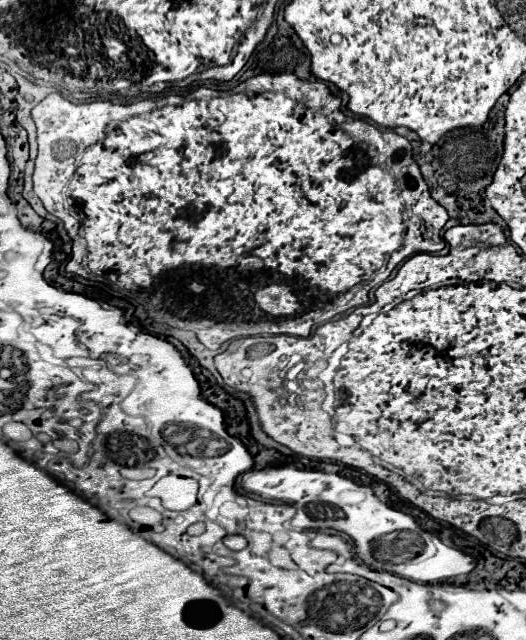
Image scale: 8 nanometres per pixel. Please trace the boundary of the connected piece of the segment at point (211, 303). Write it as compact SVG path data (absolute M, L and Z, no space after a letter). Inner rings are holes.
M259 74L259 76L249 78L237 90L231 90L231 92L197 88L189 96L167 96L163 100L139 100L135 104L113 104L113 102L73 104L67 98L63 98L61 94L49 94L31 110L31 118L37 124L37 142L39 142L39 156L35 160L35 174L33 174L33 192L41 198L41 202L45 204L49 214L53 214L65 222L65 230L69 232L71 240L77 240L83 234L83 238L87 242L85 264L87 264L89 272L83 266L83 258L69 260L67 272L81 276L81 278L91 278L91 274L105 278L117 290L133 294L133 300L137 304L141 304L153 320L169 324L173 328L195 332L197 338L201 340L201 344L205 344L209 350L217 350L223 342L233 340L233 338L259 336L259 334L267 332L265 312L261 312L259 306L253 306L257 312L253 318L263 316L263 320L253 320L251 316L237 318L237 302L233 300L235 296L253 294L253 302L255 302L255 286L259 290L259 280L263 280L263 286L267 286L267 284L291 286L295 290L295 296L301 302L301 312L329 310L329 308L337 310L339 304L343 304L343 300L347 300L347 296L351 296L351 292L355 292L355 288L359 288L359 284L365 284L365 282L367 282L367 302L369 302L369 292L373 288L377 288L381 282L385 282L389 278L389 274L395 270L395 266L399 262L407 260L413 252L439 252L445 248L445 242L441 240L441 228L447 222L447 210L437 200L431 198L429 186L425 184L425 180L419 172L419 166L413 160L413 154L411 154L413 148L411 148L409 140L399 136L397 132L379 130L377 126L373 126L365 120L343 114L341 98L335 96L331 92L331 88L321 80L301 80L301 78L295 78L293 74L275 74L275 76ZM231 248L251 248L251 252L247 252L247 256L235 256L235 264L231 264L231 268L223 268L223 264L225 264L225 262L221 262L223 258L219 258L219 264L217 262L211 262L211 264L199 262L199 260L215 260L215 258L207 258L207 256L225 256L223 250L231 250ZM155 256L157 256L161 268L173 268L173 270L159 272L159 266L155 264L157 262ZM201 268L207 268L205 270L207 276L199 274L199 272L203 272Z

